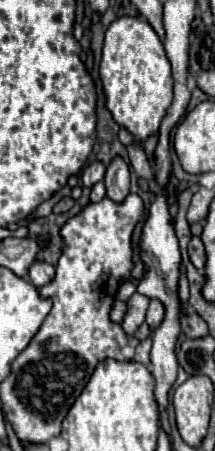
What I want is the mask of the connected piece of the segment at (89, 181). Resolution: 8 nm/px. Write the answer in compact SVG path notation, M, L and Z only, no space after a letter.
M93 162L83 170L83 186L91 188L93 184L101 182L105 176L105 166L101 162Z

